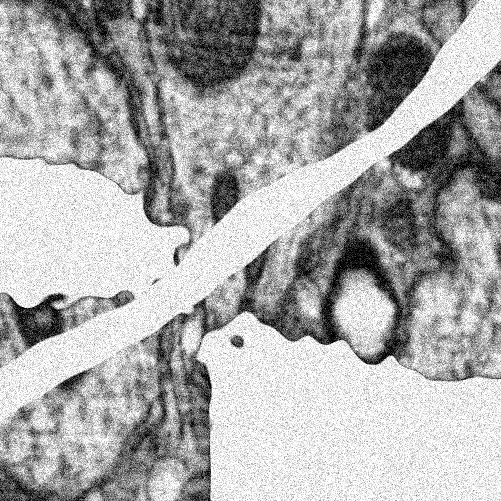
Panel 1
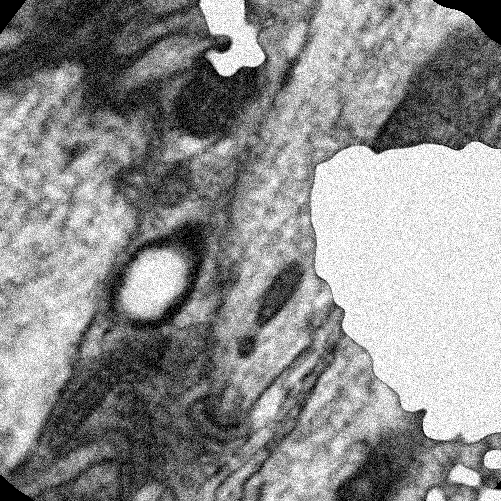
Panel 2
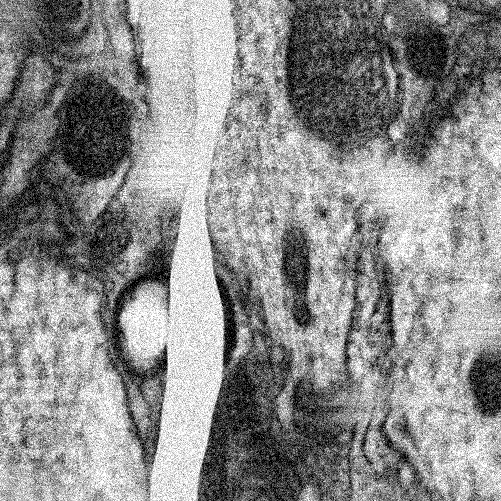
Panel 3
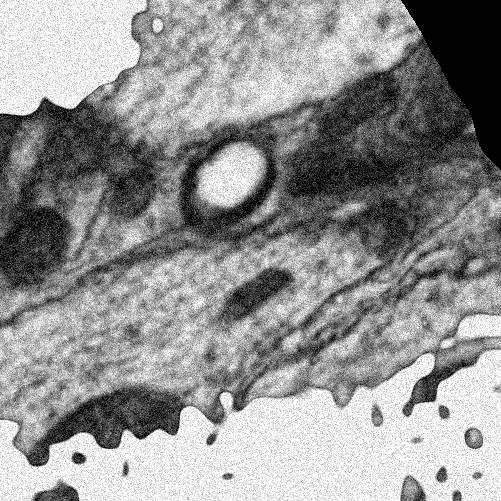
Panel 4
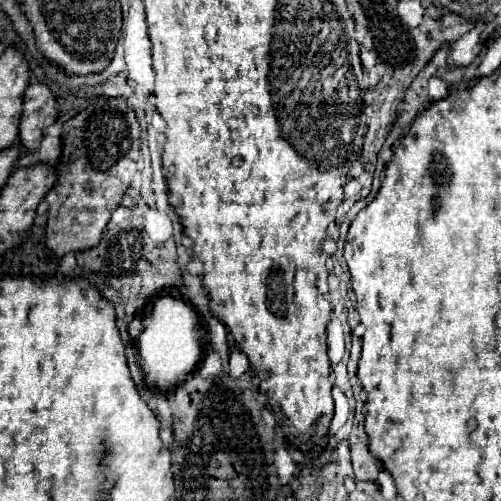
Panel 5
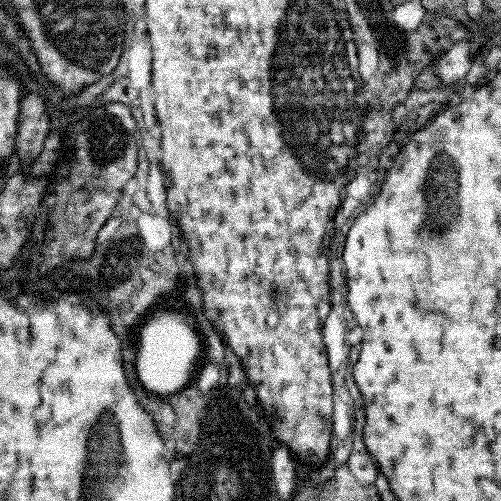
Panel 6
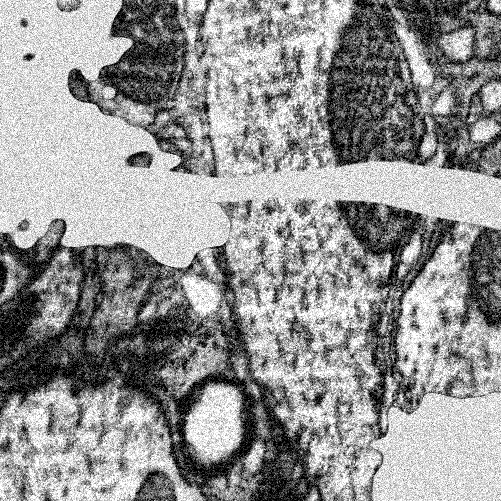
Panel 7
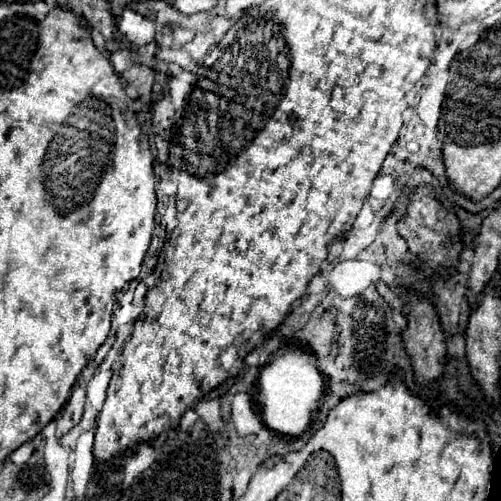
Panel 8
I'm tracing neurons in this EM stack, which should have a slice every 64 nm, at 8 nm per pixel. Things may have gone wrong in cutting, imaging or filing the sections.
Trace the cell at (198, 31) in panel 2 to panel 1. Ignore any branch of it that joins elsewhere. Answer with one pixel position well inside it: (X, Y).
(443, 17)

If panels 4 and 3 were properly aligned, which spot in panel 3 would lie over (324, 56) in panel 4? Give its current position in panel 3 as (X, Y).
(114, 481)

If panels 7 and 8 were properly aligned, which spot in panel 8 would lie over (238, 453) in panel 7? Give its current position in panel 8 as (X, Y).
(259, 401)

